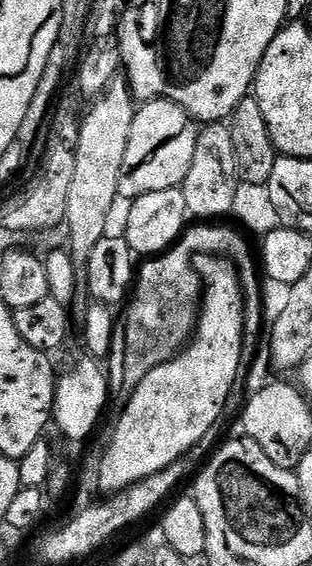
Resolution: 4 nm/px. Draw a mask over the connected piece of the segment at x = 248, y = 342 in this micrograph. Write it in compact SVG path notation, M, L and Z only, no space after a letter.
M199 222L196 225L196 228L188 227L166 252L144 259L138 269L126 305L127 313L123 320L121 316L121 334L113 338L111 354L105 360L107 395L112 413L123 412L137 386L141 386L145 374L178 356L195 335L195 325L199 322L199 309L203 303L203 281L195 273L196 256L221 256L238 268L245 305L240 377L246 378L255 364L259 331L263 328L263 288L259 285L261 272L257 267L256 253L255 256L251 253L245 241L231 240L231 232L227 228L214 228L216 225L211 222Z

